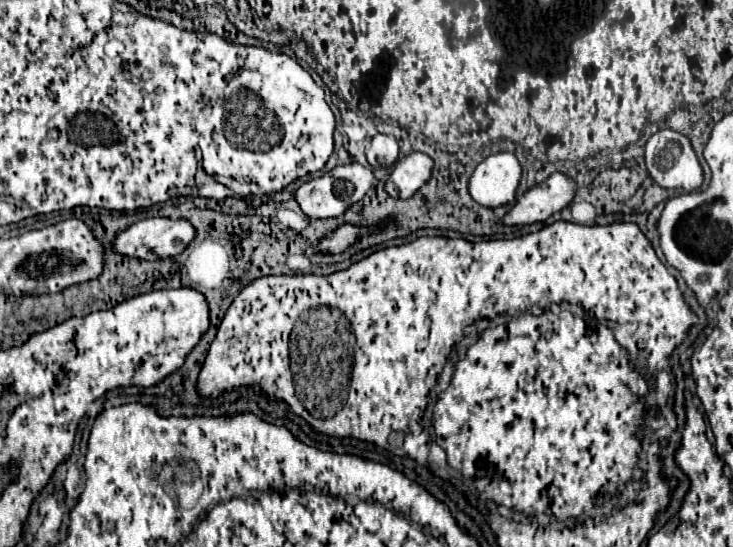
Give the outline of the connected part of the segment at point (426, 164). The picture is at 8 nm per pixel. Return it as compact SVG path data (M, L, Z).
M409 153L385 179L385 191L395 199L409 199L431 177L433 159L425 153Z

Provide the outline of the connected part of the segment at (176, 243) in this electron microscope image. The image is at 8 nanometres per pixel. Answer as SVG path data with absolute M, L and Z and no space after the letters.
M145 219L145 221L137 221L133 225L129 225L123 233L119 233L115 237L115 241L111 243L111 249L119 255L125 257L137 257L137 259L165 259L165 257L173 257L177 253L181 253L195 237L195 229L189 221L185 219Z

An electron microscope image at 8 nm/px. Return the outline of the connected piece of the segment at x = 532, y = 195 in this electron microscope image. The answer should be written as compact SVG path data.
M553 173L549 179L537 183L527 193L523 193L511 207L511 211L505 213L501 223L513 227L545 221L553 213L565 209L571 203L573 195L575 195L573 179L565 177L563 173Z

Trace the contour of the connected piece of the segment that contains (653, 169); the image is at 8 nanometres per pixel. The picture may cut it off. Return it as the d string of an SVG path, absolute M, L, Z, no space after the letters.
M661 129L649 137L649 141L645 145L645 167L651 175L651 179L659 187L665 187L665 189L693 191L703 183L703 169L697 161L697 155L695 155L689 139L671 129Z

